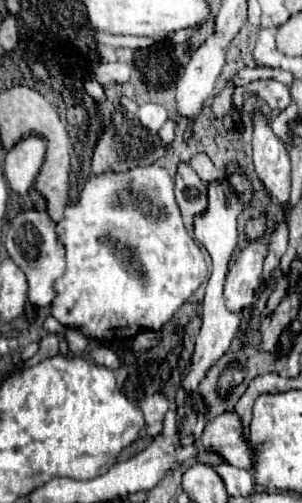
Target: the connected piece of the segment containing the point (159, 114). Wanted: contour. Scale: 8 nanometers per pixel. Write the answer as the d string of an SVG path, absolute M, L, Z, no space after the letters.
M148 102L148 104L142 104L140 106L138 120L142 122L144 128L148 128L152 132L158 132L162 128L162 124L166 122L166 118L168 118L168 110L162 104Z

